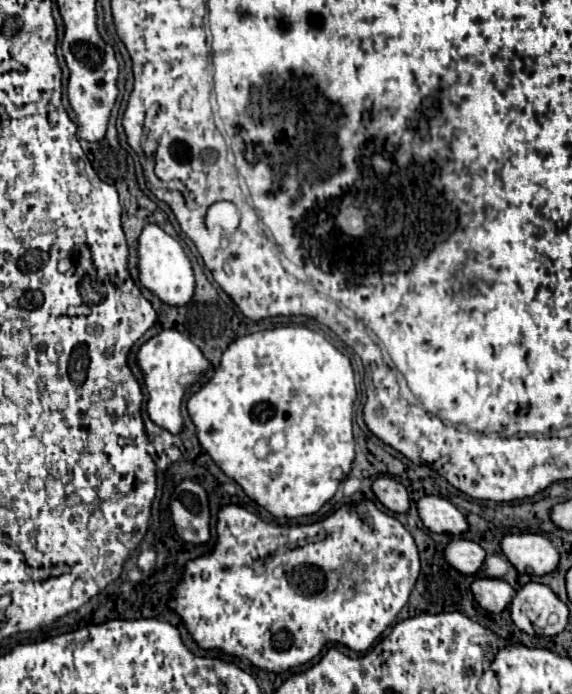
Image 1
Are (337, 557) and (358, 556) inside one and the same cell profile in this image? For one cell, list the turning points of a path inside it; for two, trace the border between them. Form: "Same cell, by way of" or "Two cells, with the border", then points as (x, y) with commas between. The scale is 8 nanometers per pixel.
Same cell, by way of (346, 553)

